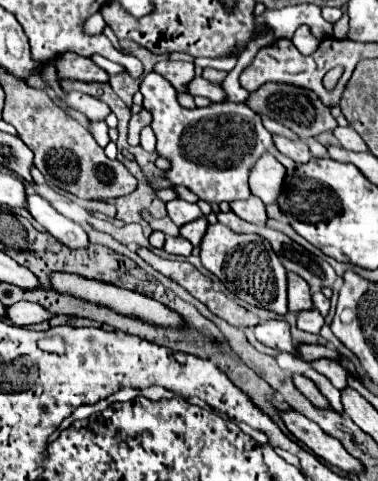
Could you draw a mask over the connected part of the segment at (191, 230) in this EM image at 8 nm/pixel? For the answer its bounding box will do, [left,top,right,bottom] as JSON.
[180,216,208,246]

